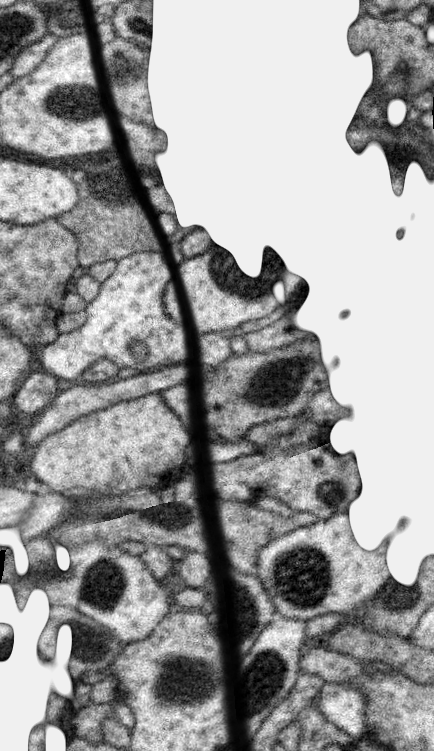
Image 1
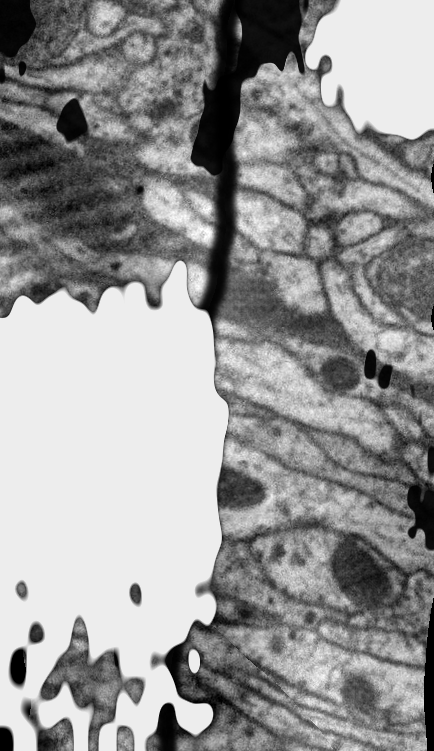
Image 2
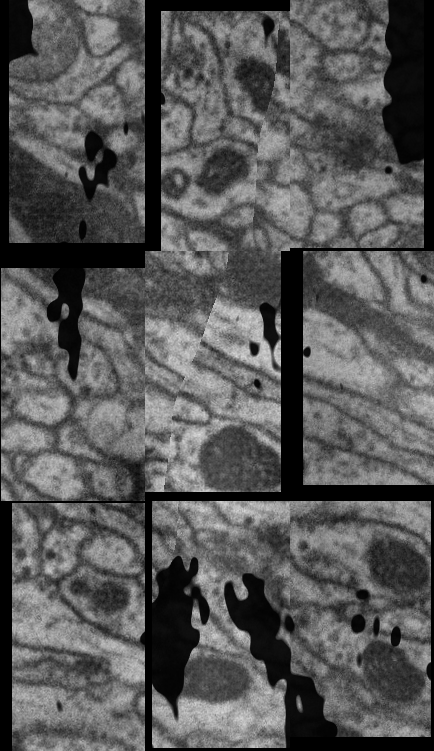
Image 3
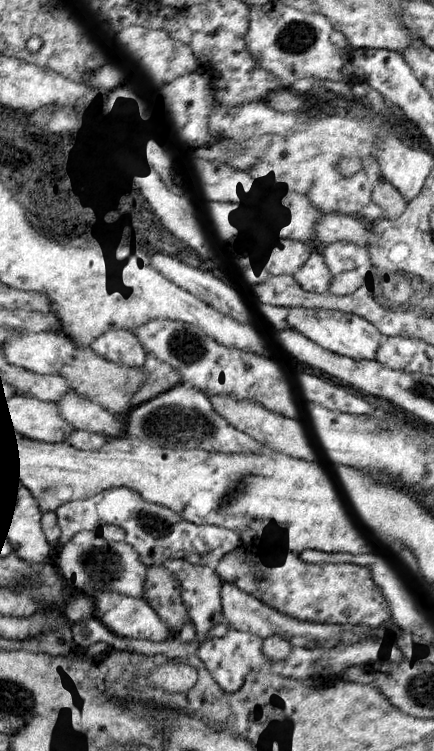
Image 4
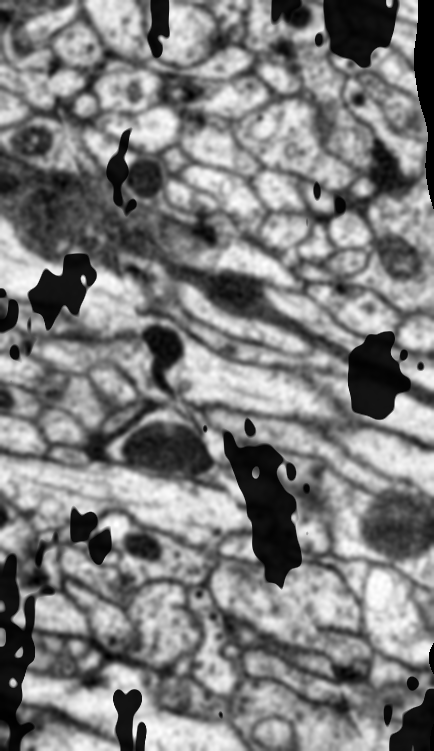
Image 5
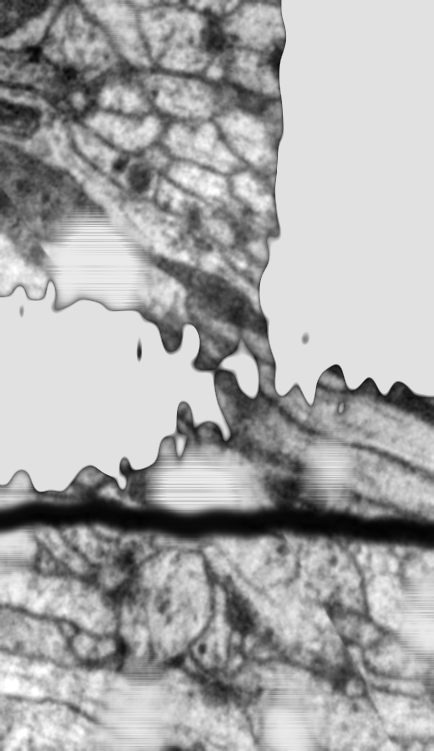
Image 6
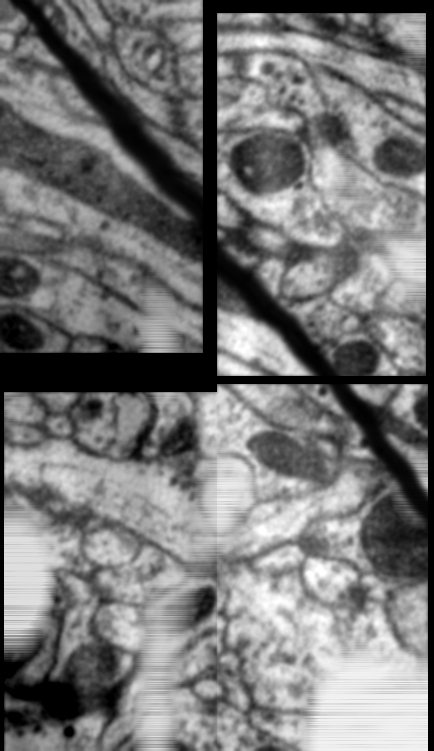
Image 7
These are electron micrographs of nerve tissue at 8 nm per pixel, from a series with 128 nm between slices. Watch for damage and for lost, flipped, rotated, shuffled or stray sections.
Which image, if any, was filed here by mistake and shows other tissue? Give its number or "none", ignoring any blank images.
1

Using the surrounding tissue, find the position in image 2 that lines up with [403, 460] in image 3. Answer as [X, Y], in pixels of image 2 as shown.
[361, 486]

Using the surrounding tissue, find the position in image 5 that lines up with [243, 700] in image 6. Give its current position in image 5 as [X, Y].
[238, 716]

